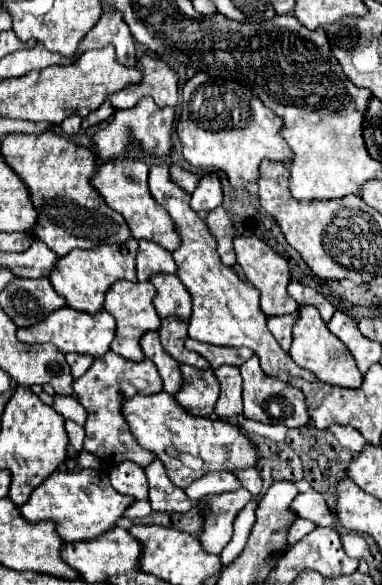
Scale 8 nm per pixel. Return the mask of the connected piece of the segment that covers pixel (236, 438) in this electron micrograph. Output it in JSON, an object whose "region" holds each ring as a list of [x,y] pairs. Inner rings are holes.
{"region":[[[159,392],[151,396],[137,394],[133,398],[127,398],[123,402],[121,412],[137,444],[153,452],[163,462],[169,480],[179,488],[187,488],[191,482],[199,480],[207,472],[215,472],[215,470],[233,472],[233,470],[257,466],[259,462],[259,450],[241,432],[239,426],[233,426],[225,420],[191,416],[167,392]]]}

